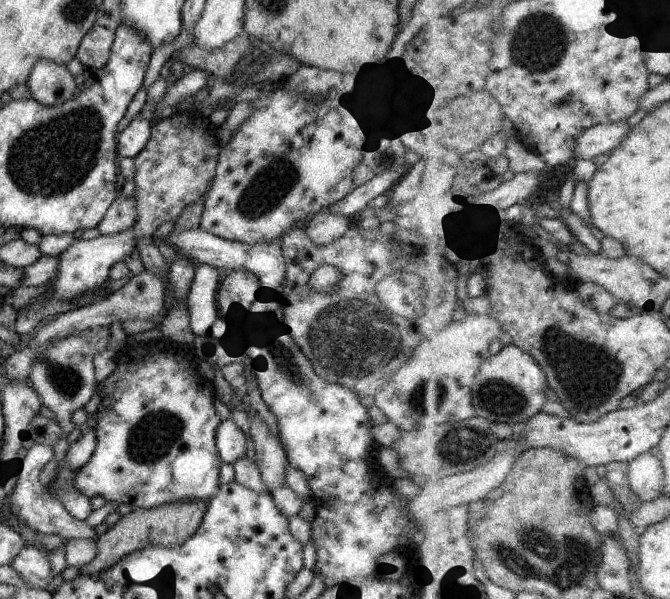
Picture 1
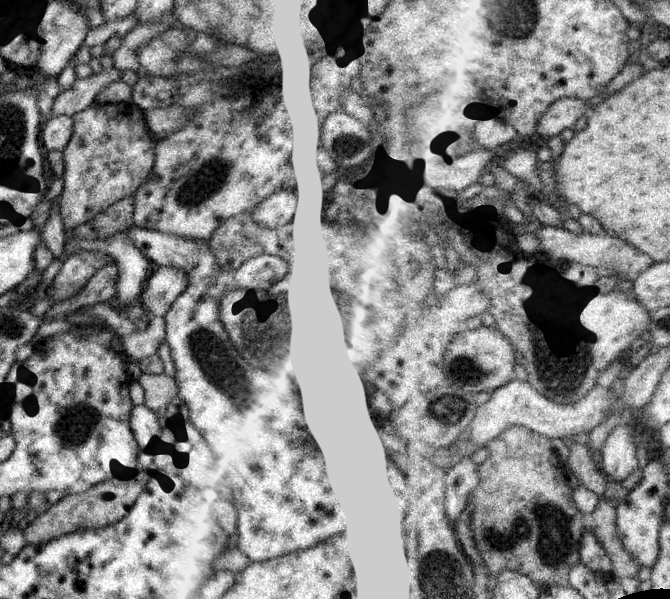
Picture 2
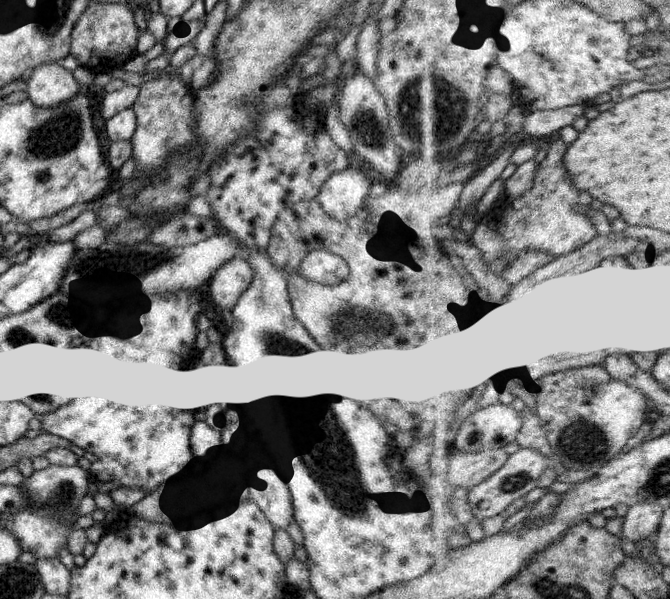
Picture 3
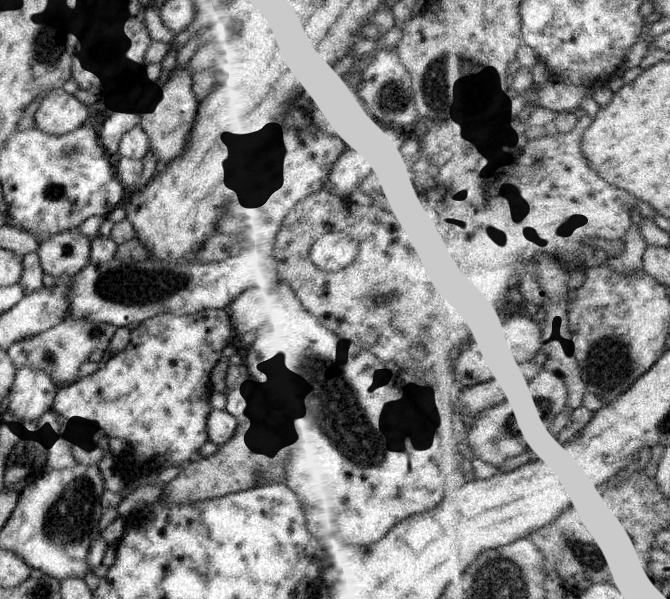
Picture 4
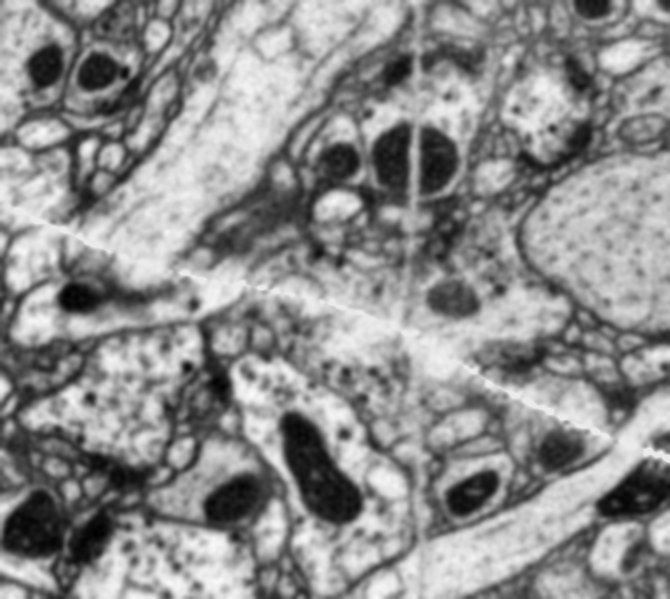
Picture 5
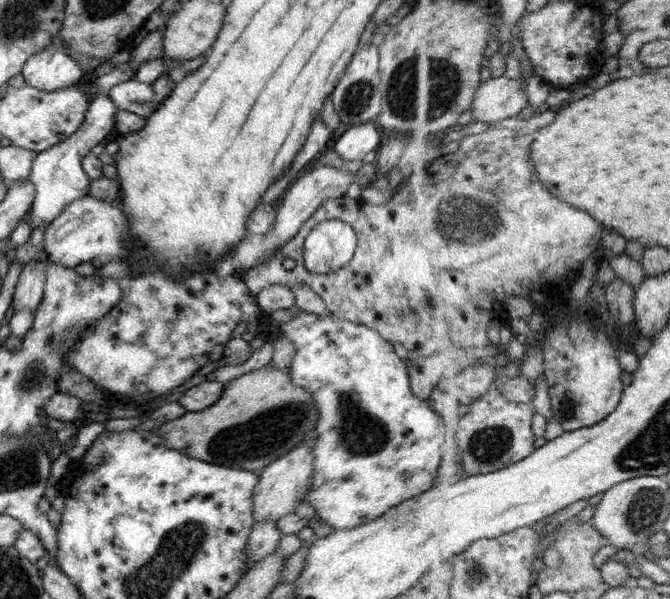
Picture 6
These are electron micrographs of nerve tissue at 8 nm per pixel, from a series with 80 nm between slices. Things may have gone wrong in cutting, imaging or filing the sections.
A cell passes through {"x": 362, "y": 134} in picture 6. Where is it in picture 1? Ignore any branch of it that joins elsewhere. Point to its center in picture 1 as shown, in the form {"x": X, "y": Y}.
{"x": 324, "y": 228}

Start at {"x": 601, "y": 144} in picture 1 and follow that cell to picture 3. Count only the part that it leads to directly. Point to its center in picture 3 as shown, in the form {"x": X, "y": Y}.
{"x": 538, "y": 124}

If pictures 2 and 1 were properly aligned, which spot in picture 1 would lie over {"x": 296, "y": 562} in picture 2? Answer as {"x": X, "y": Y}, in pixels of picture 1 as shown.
{"x": 368, "y": 584}

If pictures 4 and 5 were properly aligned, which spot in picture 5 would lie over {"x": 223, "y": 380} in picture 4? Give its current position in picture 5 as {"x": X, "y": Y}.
{"x": 191, "y": 403}

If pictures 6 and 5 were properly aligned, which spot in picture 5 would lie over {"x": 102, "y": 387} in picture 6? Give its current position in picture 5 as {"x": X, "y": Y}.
{"x": 93, "y": 450}

